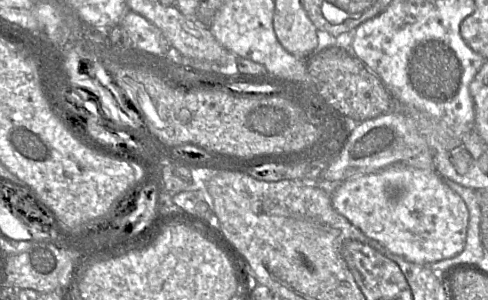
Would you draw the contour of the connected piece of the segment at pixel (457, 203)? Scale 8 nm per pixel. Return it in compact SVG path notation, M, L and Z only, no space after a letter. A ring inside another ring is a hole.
M393 165L372 174L341 183L331 195L334 209L367 237L376 240L391 253L419 265L430 265L461 253L465 247L469 212L463 199L455 193L434 168L419 169Z

